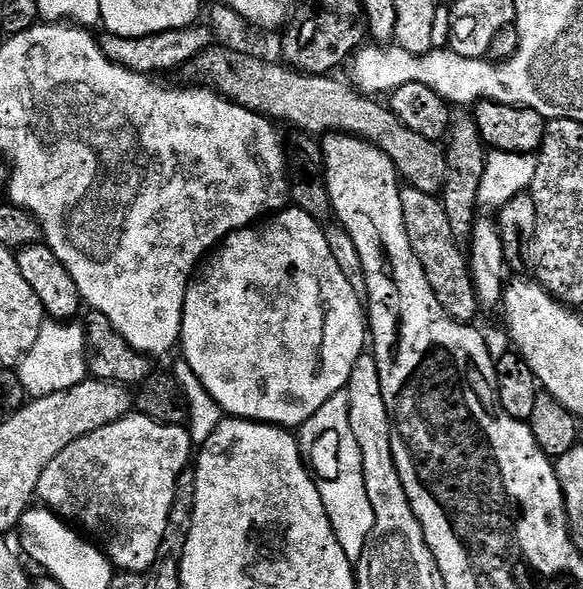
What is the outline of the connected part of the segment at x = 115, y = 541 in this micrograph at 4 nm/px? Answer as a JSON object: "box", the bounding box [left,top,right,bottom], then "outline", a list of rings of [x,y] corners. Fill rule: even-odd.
{"box":[37,411,193,573],"outline":[[[132,411],[117,423],[109,423],[109,427],[101,427],[101,431],[93,431],[69,443],[69,447],[41,471],[37,497],[56,517],[72,526],[80,525],[84,534],[98,542],[116,570],[144,573],[152,569],[161,556],[177,479],[188,468],[190,457],[192,460],[193,442],[183,425],[162,425],[144,413]]]}

